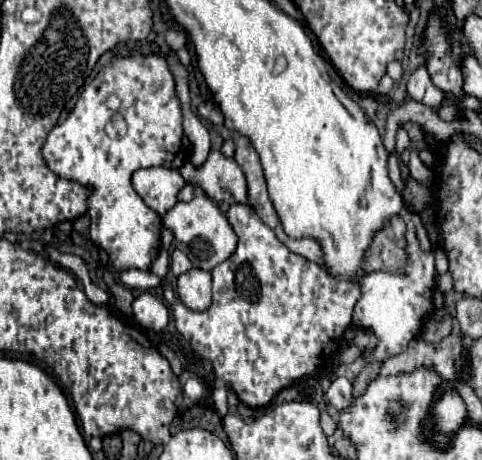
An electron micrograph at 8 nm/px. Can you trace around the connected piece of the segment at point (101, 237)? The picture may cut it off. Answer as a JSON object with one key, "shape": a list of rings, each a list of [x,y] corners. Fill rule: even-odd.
{"shape":[[[126,55],[126,57],[114,57],[110,63],[106,63],[100,73],[92,79],[92,83],[82,91],[80,99],[76,101],[72,113],[68,119],[60,125],[56,125],[42,147],[42,157],[62,179],[76,181],[80,185],[88,185],[88,209],[90,209],[90,241],[106,251],[108,263],[114,267],[114,271],[122,273],[128,269],[150,269],[152,261],[158,255],[158,239],[162,229],[162,219],[146,207],[144,201],[136,195],[132,187],[132,173],[142,167],[172,167],[178,159],[184,161],[190,153],[188,137],[182,129],[182,105],[176,97],[176,81],[172,77],[172,71],[164,57],[160,55]],[[116,93],[122,99],[120,109],[114,113],[104,105],[104,99]]]}

